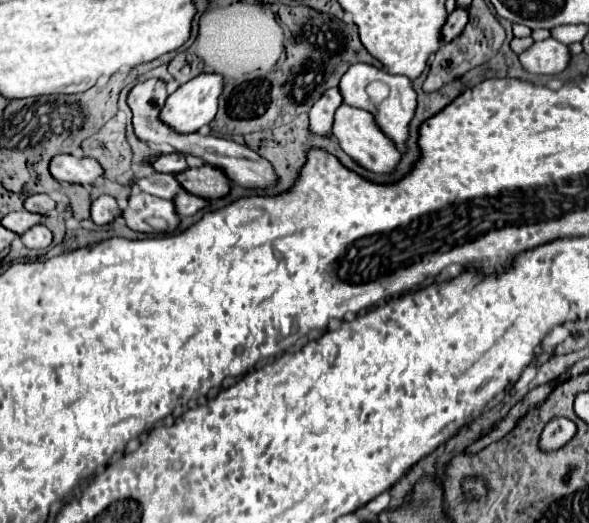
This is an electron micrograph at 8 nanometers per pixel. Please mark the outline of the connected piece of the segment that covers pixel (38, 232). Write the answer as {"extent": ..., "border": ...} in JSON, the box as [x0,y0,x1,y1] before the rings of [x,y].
{"extent":[21,223,53,249],"border":[[[37,223],[33,229],[29,229],[25,235],[21,235],[21,239],[29,249],[45,249],[51,245],[53,233],[47,229],[45,223]]]}

